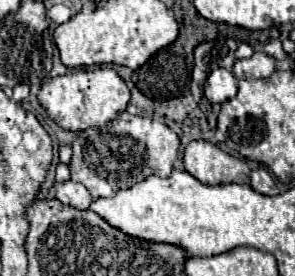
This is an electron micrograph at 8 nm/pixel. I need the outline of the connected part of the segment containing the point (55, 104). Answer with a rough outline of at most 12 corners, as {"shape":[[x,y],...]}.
{"shape":[[112,68],[50,78],[38,102],[82,132],[124,112],[130,90]]}

